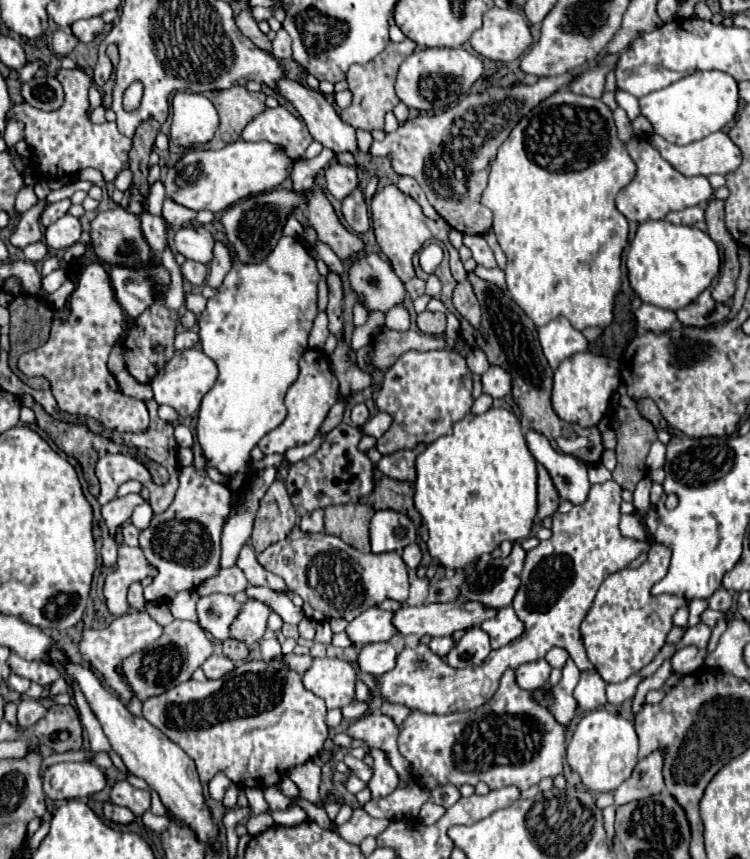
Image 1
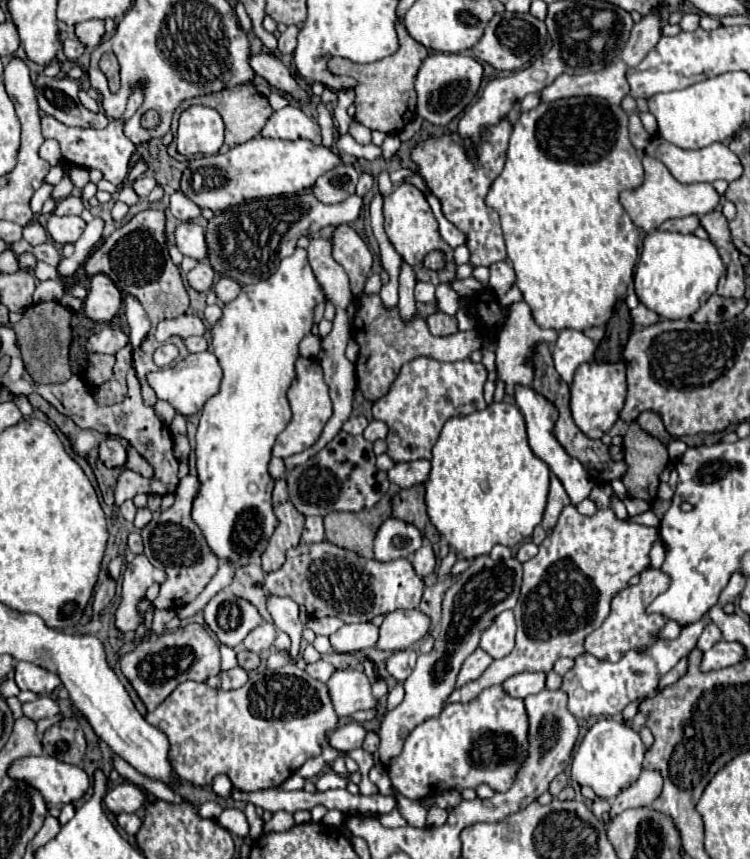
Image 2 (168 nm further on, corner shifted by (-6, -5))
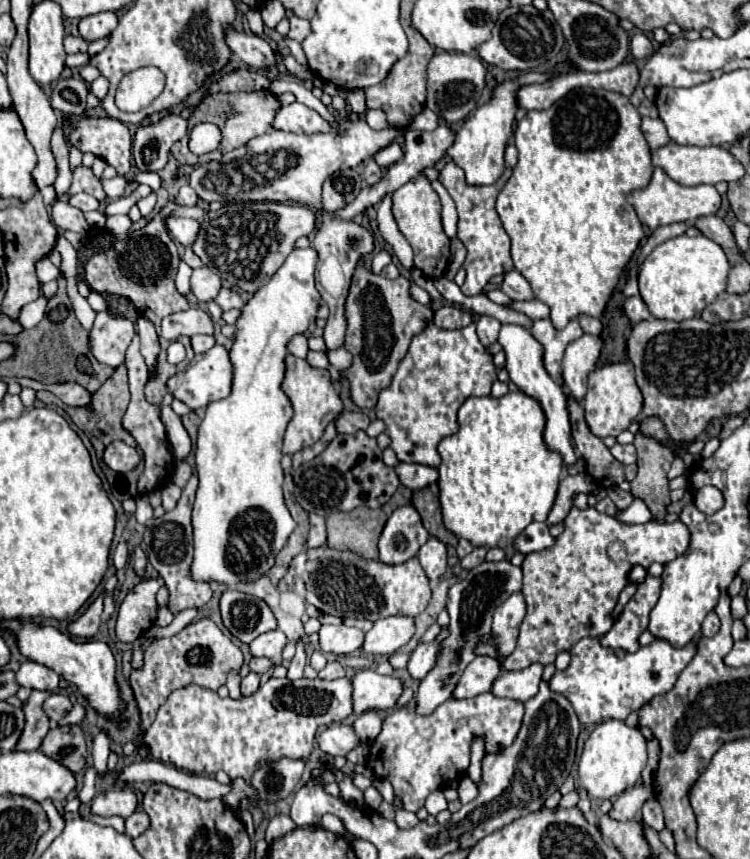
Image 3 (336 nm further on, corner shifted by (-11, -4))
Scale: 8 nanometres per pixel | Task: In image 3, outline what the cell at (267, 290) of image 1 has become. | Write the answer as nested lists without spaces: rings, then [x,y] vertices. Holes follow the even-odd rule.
[[[293,248],[293,252],[287,256],[287,260],[281,264],[281,268],[273,274],[273,278],[261,286],[253,298],[243,306],[241,310],[241,318],[237,320],[235,328],[237,328],[237,336],[233,342],[233,350],[231,354],[231,362],[233,362],[233,370],[235,370],[235,378],[233,378],[233,392],[229,398],[223,400],[215,400],[207,406],[205,418],[199,426],[199,438],[197,438],[197,450],[195,450],[195,460],[197,460],[197,478],[199,478],[199,488],[197,488],[197,498],[193,504],[193,540],[195,540],[195,554],[193,554],[193,562],[191,562],[191,578],[197,582],[219,582],[225,586],[235,586],[235,584],[247,584],[247,582],[255,582],[261,576],[267,576],[267,572],[271,570],[271,566],[275,564],[275,556],[279,554],[279,550],[287,544],[287,538],[291,536],[291,532],[295,530],[295,520],[291,518],[283,495],[284,473],[281,468],[281,444],[283,444],[283,434],[285,428],[293,416],[293,406],[289,402],[289,398],[285,396],[285,392],[281,390],[281,382],[283,382],[283,360],[287,356],[287,340],[291,340],[291,336],[297,334],[305,334],[309,330],[309,326],[315,322],[317,316],[317,308],[321,302],[321,296],[315,288],[315,280],[313,280],[313,272],[315,272],[315,264],[317,264],[317,252],[315,248]]]

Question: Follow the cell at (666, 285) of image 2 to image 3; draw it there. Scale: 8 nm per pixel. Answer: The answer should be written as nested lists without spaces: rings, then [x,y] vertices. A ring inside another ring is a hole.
[[[683,234],[663,242],[645,258],[639,270],[639,292],[655,318],[681,322],[699,316],[725,290],[727,272],[729,262],[719,244],[703,234],[695,238]]]

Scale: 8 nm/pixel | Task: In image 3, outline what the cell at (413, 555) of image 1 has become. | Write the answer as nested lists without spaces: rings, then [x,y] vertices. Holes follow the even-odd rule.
[[[429,538],[419,550],[419,562],[431,580],[437,580],[447,568],[447,546],[437,538]]]

